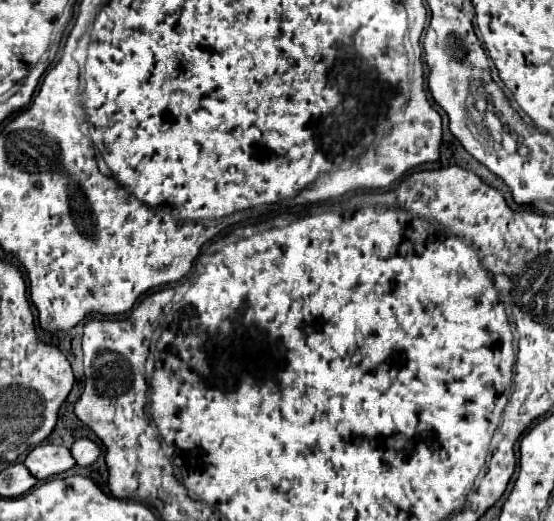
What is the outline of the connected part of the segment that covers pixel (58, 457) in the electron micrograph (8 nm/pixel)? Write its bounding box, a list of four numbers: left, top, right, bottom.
[24,444,74,480]

